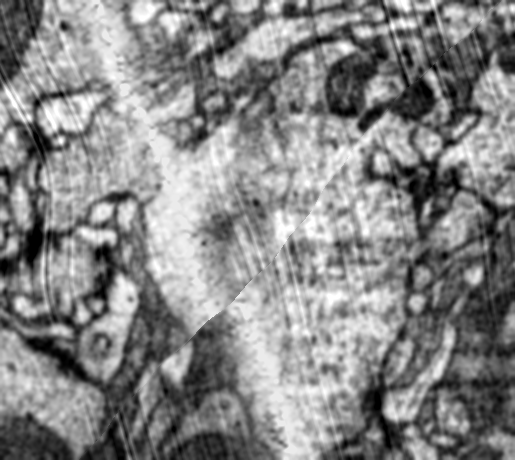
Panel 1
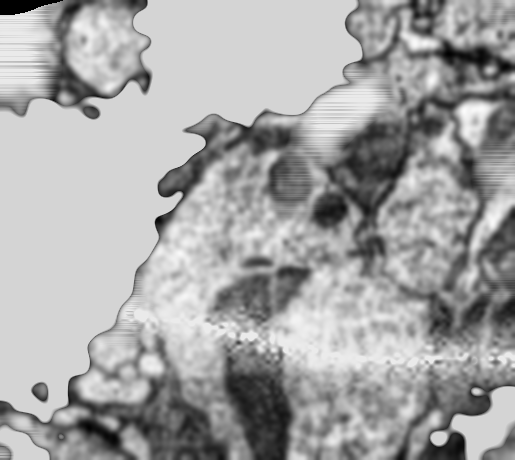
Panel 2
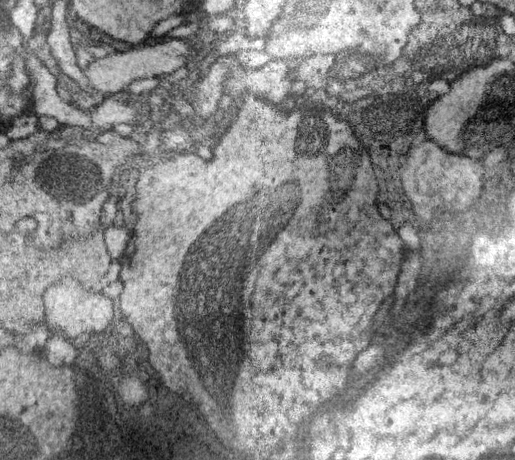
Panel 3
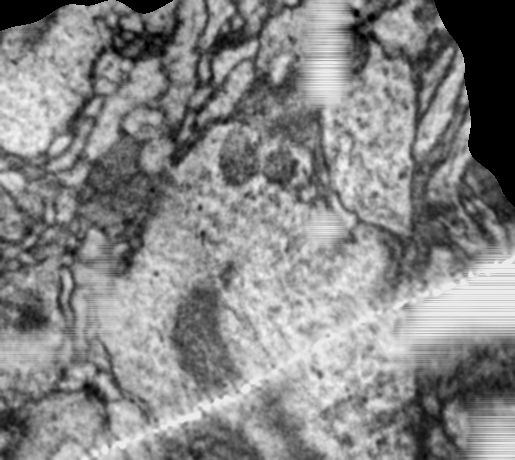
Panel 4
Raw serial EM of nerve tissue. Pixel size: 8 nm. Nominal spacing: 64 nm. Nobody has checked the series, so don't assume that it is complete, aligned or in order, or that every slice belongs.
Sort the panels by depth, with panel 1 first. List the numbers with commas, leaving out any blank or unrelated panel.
1, 4, 2, 3

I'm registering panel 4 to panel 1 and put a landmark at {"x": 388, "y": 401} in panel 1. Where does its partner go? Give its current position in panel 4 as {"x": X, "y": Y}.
{"x": 441, "y": 415}

